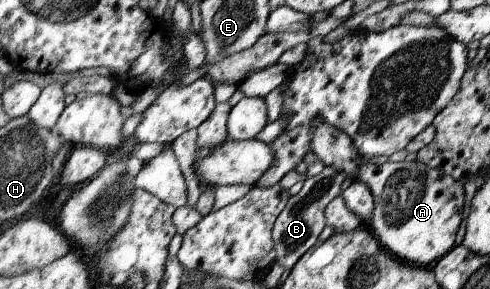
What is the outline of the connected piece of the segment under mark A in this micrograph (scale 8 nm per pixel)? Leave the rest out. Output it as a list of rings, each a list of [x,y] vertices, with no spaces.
[[[321,117],[315,118],[312,126],[311,150],[317,159],[327,167],[343,172],[346,178],[353,177],[354,181],[370,188],[375,207],[366,226],[379,240],[382,248],[407,264],[428,267],[456,246],[464,206],[462,183],[418,160],[389,160],[379,165],[363,161],[347,134],[323,123]]]

